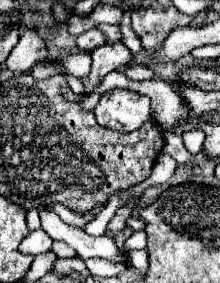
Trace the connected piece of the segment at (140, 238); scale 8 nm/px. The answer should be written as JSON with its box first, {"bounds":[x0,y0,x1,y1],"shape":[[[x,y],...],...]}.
{"bounds":[125,230,147,252],"shape":[[[143,230],[135,232],[131,238],[125,240],[125,250],[131,252],[131,250],[143,250],[145,248],[145,242],[147,242],[147,236]]]}

